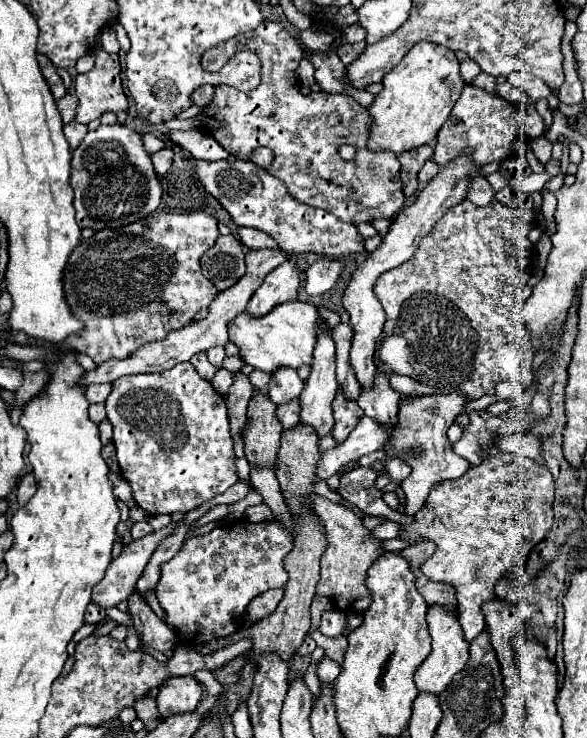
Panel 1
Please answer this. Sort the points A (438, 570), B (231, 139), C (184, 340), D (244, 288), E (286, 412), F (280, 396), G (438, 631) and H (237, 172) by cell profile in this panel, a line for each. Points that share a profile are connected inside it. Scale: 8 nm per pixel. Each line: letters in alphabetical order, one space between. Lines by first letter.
A
B
C D
E
F
G
H

